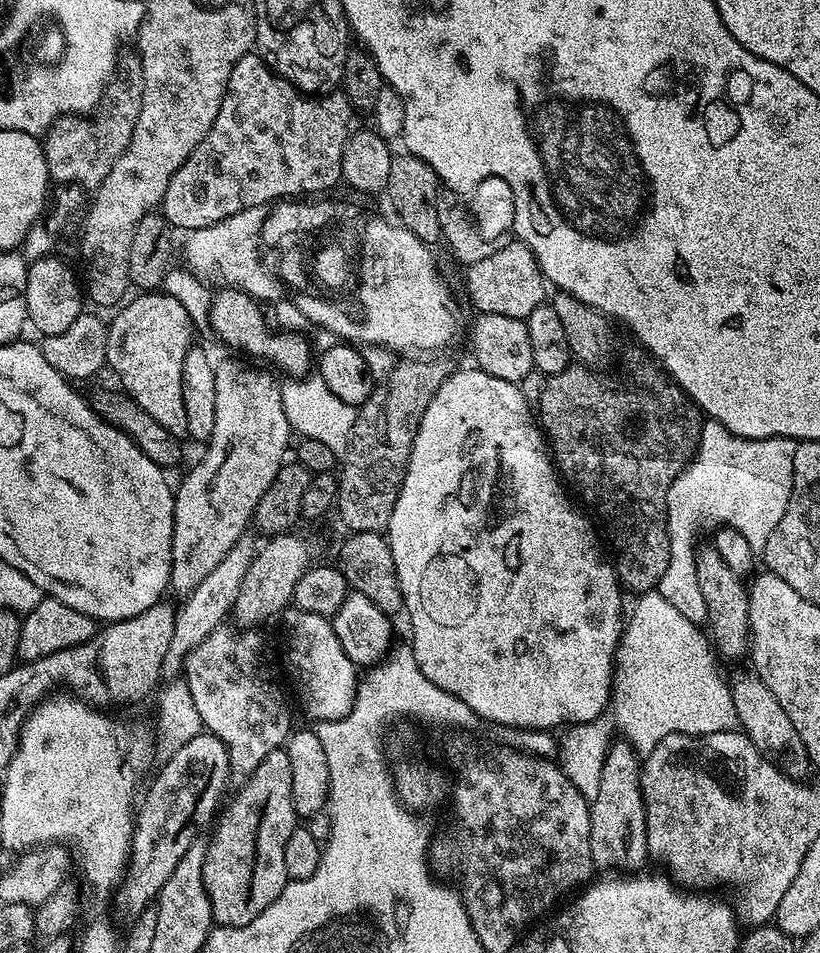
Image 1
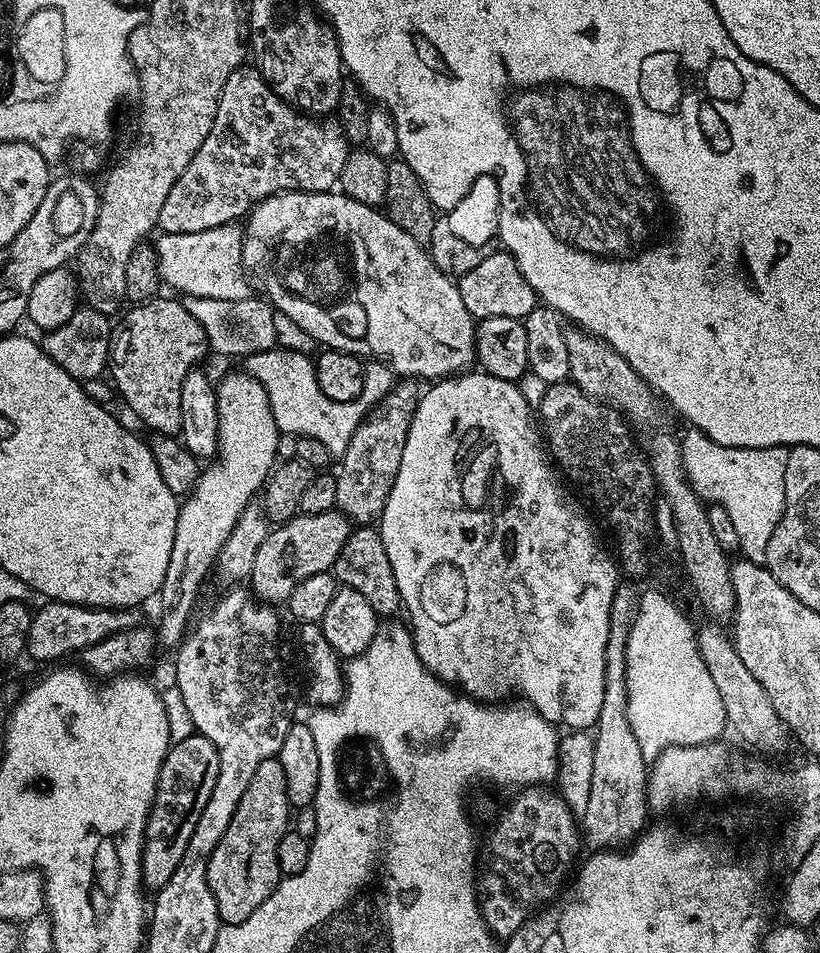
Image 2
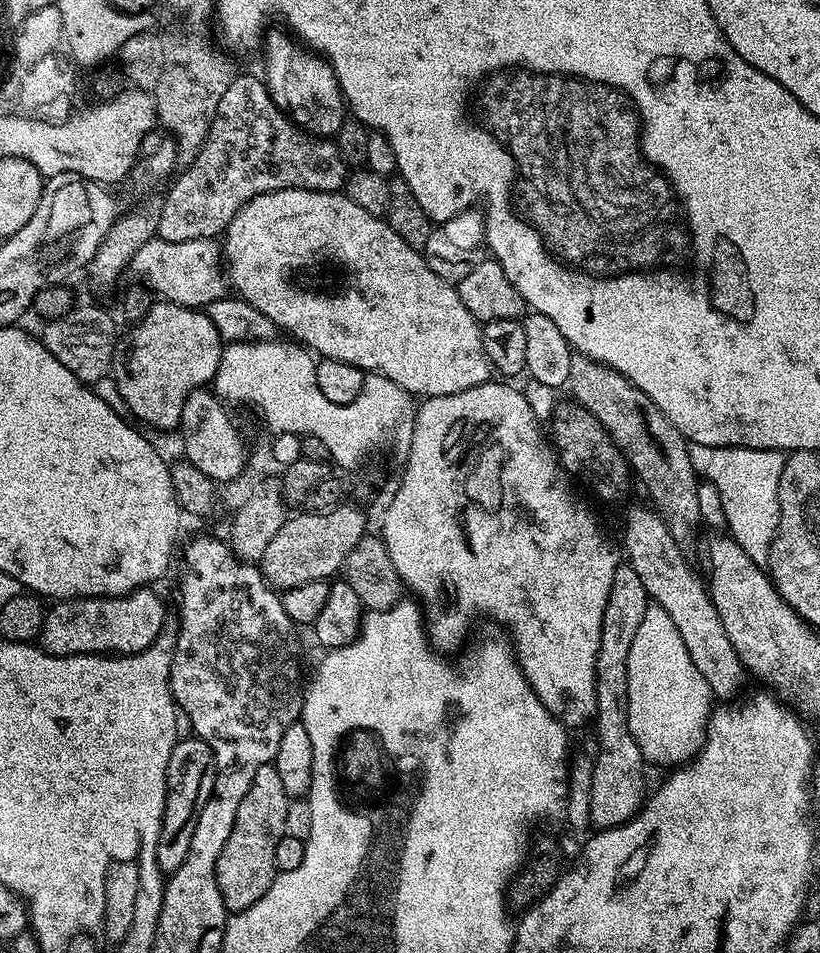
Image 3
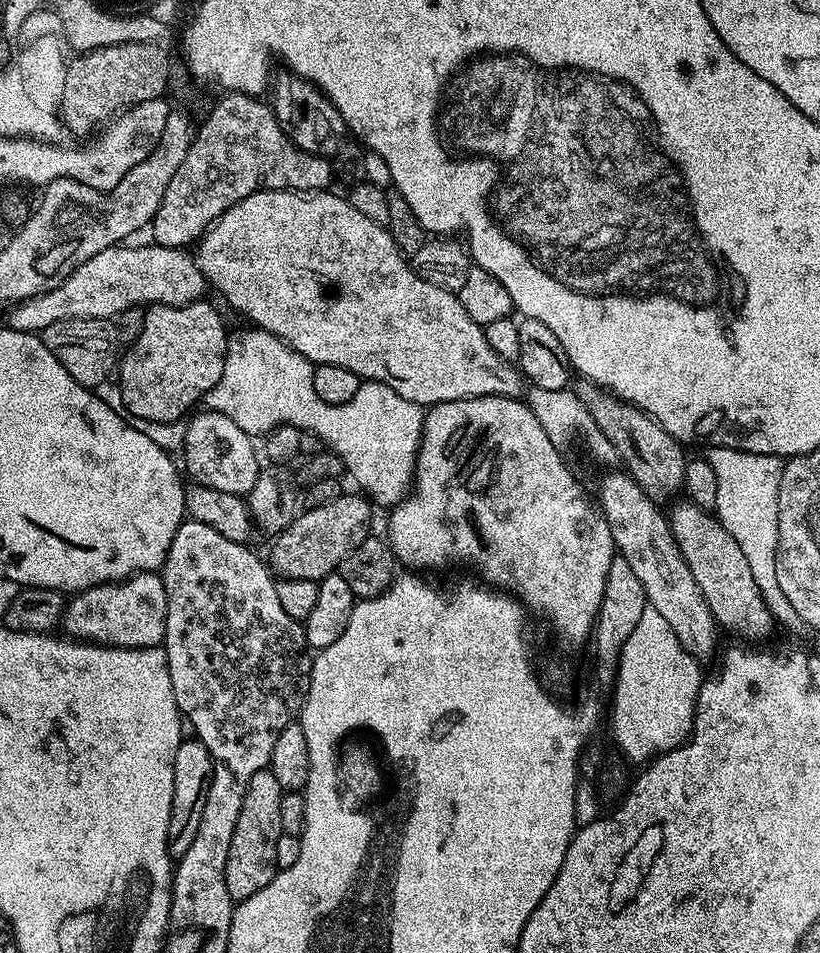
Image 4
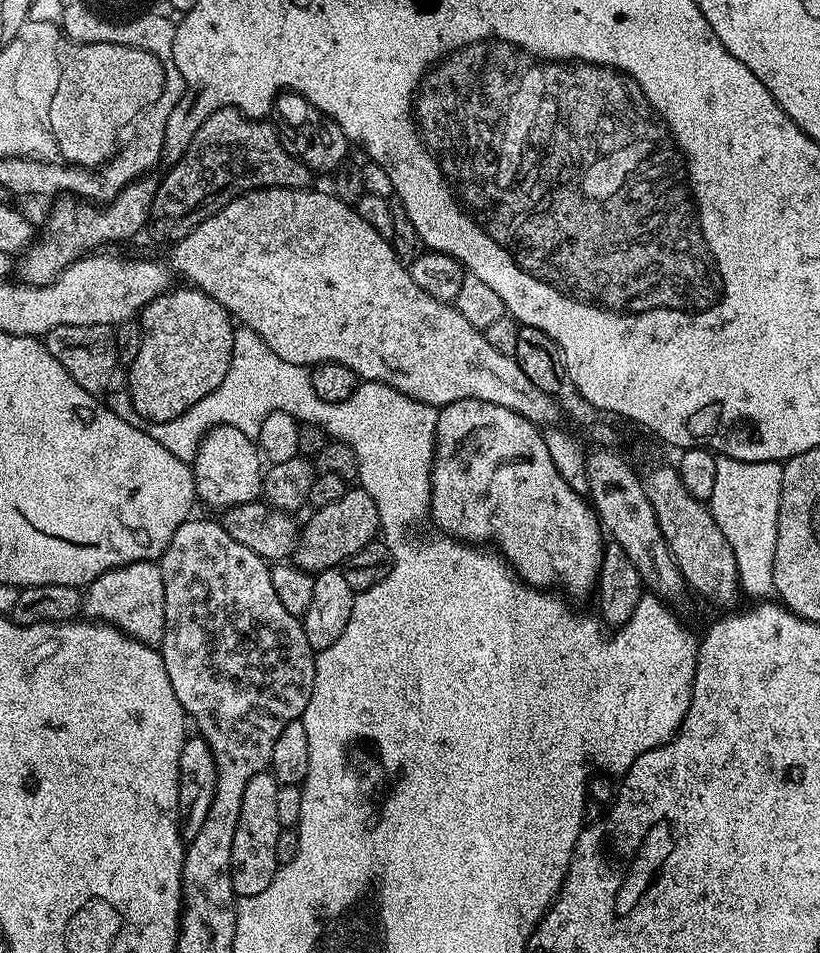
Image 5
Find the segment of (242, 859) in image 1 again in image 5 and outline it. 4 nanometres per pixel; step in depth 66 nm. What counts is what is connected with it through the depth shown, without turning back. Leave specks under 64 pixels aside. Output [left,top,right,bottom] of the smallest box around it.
[232,770,282,897]

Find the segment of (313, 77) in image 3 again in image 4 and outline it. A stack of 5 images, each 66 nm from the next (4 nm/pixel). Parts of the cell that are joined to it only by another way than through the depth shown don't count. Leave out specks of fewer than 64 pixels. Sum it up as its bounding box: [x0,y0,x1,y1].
[270,74,346,158]

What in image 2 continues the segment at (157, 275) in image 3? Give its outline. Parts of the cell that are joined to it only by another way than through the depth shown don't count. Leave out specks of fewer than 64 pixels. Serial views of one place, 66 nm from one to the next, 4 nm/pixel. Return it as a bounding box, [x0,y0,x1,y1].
[154,222,250,300]

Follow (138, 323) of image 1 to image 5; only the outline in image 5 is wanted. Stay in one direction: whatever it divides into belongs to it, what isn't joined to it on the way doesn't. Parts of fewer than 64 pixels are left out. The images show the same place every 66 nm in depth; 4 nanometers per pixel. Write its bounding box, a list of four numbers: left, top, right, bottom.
[126,286,234,424]

